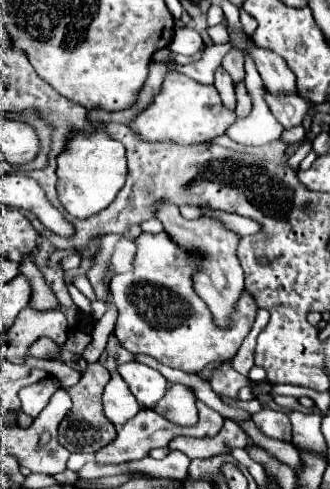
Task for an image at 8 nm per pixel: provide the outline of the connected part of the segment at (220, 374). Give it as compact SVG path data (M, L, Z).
M227 361L227 363L223 363L213 375L211 375L211 379L209 379L209 383L211 383L211 387L215 389L215 393L219 395L219 397L229 397L229 399L239 399L239 389L241 387L245 387L245 385L251 385L249 381L247 381L247 377L243 377L243 375L239 375L233 367L231 367L231 363Z

